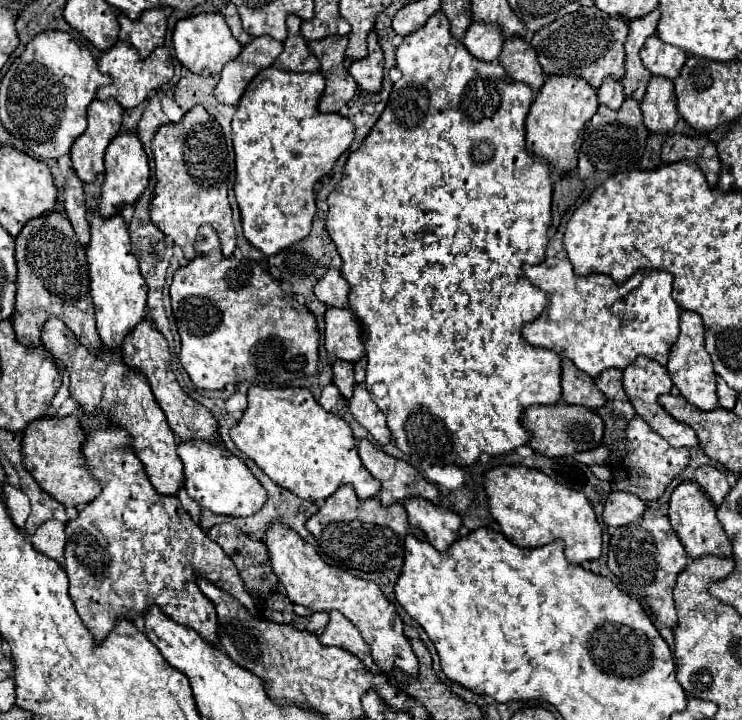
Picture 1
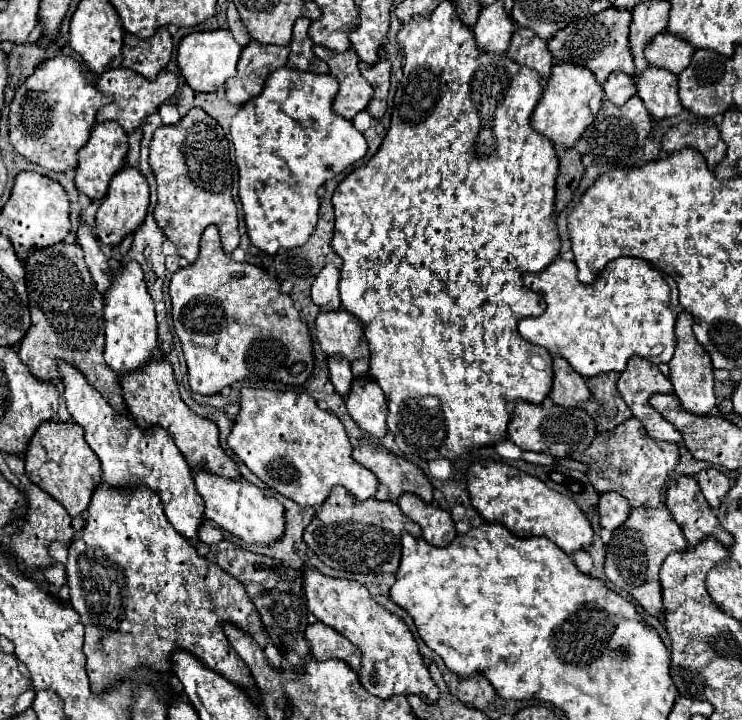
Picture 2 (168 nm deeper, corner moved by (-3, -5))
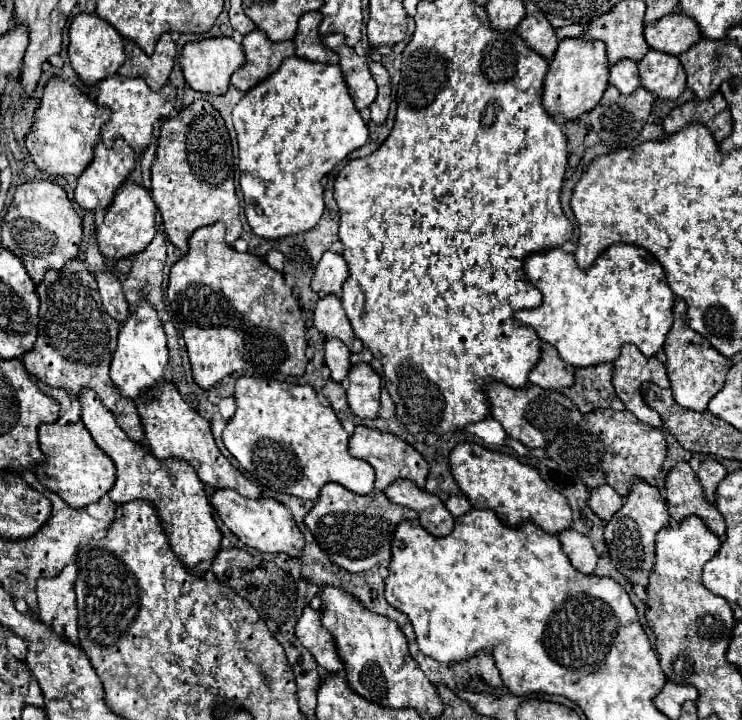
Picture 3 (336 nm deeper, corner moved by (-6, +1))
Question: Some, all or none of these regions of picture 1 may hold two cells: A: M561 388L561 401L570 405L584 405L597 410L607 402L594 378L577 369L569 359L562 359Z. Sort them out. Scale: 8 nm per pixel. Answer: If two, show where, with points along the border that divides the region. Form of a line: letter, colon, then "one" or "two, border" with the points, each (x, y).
A: one

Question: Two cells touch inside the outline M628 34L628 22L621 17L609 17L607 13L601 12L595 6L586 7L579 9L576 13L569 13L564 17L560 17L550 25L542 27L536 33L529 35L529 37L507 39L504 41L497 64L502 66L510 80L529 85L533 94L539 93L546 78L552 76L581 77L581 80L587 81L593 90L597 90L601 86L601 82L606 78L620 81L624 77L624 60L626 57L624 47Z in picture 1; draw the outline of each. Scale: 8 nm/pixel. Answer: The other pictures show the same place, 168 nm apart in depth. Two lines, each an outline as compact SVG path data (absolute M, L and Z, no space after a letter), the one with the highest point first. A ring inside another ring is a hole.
M591 6L569 13L529 35L545 78L576 76L587 81L593 90L599 89L606 78L622 80L625 75L624 50L629 34L628 22L621 17L609 17L598 7Z
M529 37L509 38L504 41L497 64L502 66L510 80L529 85L533 94L539 93L546 80Z

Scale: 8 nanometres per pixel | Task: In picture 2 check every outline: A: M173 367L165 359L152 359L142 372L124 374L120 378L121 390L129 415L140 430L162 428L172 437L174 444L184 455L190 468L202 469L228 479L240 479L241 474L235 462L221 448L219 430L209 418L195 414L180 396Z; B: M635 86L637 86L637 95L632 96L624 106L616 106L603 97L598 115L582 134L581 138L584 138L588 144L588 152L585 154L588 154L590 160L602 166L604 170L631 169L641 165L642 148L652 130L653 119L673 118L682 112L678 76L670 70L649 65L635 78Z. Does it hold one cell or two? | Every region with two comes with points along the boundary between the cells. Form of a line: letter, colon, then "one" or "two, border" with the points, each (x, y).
A: one
B: two, border (637, 94), (647, 112), (653, 118)

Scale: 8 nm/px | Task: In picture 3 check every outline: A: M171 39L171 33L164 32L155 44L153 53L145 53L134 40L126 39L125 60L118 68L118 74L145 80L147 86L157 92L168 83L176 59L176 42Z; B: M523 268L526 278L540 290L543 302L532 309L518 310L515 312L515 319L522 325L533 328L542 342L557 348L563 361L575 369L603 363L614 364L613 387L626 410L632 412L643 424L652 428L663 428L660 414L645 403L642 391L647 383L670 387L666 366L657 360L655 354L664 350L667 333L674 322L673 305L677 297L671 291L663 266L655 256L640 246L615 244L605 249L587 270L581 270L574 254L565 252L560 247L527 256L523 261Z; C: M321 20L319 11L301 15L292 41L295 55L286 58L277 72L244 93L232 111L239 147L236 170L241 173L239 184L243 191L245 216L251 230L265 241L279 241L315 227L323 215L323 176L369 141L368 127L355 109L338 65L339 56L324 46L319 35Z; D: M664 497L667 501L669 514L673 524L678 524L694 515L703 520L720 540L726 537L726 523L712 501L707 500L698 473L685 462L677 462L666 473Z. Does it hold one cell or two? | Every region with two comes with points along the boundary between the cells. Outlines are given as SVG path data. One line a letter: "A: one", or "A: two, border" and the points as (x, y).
A: one
B: two, border (654, 356), (644, 355), (629, 342), (620, 348), (618, 356), (612, 363)
C: two, border (295, 55), (310, 61), (327, 62), (337, 65)
D: one

